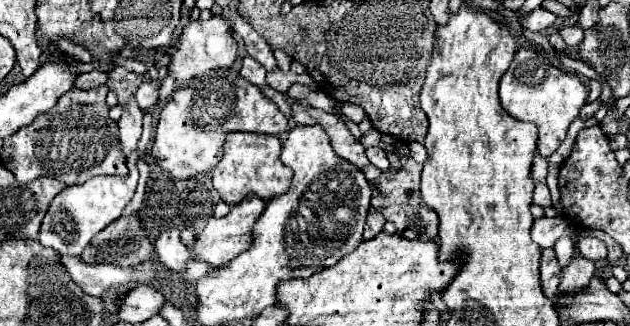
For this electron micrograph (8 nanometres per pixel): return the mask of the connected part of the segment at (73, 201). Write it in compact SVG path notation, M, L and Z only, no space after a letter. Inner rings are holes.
M136 149L127 158L129 176L125 176L125 178L95 176L95 178L89 178L85 184L67 186L63 192L59 192L53 198L53 202L43 218L39 242L55 248L61 256L81 256L85 246L91 242L91 238L97 232L101 232L105 226L109 226L113 220L117 220L123 214L123 208L127 206L127 202L133 198L133 192L137 188L137 178L139 178L139 172L135 166L138 157L139 153Z

